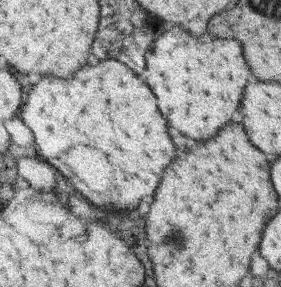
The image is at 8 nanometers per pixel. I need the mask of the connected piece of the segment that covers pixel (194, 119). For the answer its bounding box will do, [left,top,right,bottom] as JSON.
[143,29,249,141]

